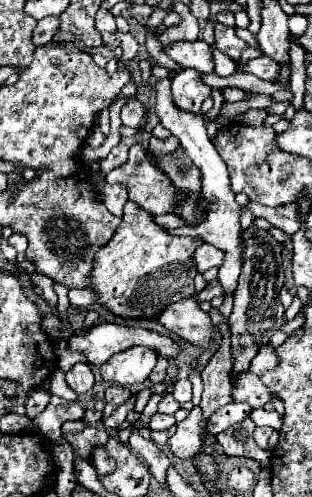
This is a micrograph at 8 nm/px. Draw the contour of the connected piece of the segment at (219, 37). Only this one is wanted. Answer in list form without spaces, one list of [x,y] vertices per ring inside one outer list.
[[[218,24],[214,32],[216,32],[216,46],[218,46],[218,50],[222,50],[222,52],[224,52],[228,58],[232,58],[232,60],[240,58],[240,52],[242,52],[248,44],[234,34],[234,28],[228,28],[228,26],[224,26],[224,24]]]

